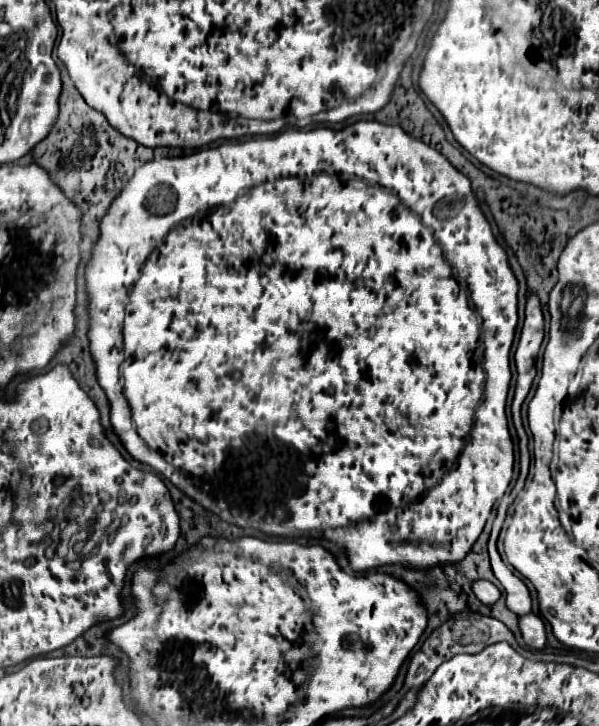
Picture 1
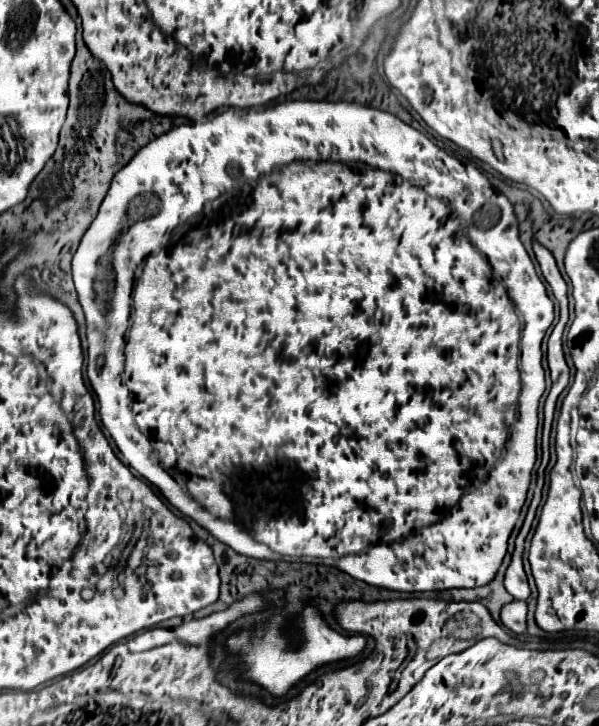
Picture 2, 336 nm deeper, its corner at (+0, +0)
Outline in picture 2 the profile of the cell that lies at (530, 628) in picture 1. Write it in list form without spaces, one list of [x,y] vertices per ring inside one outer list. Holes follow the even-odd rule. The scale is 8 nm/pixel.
[[[514,600],[502,608],[502,624],[512,630],[514,634],[524,634],[526,632],[526,602]]]

